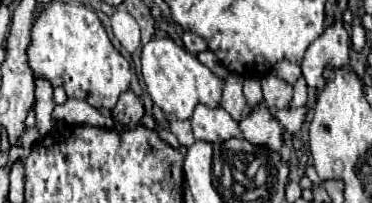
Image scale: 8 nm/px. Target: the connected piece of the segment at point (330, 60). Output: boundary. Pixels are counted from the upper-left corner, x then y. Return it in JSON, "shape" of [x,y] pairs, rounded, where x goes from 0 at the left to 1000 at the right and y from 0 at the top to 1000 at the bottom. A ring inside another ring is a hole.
{"shape":[[[906,94],[901,123],[879,133],[874,163],[831,222],[809,310],[815,379],[825,389],[831,429],[863,448],[863,419],[874,419],[874,340],[884,340],[884,320],[895,320],[895,340],[917,340],[917,320],[933,300],[938,163],[922,143],[917,94]]]}

